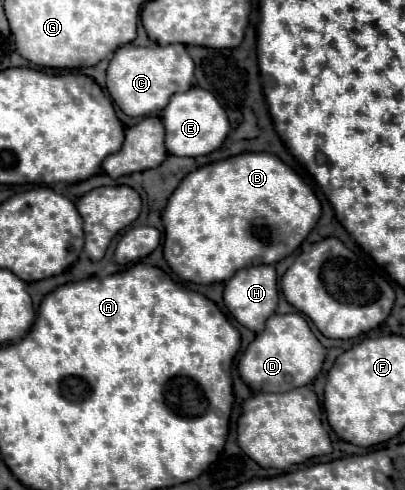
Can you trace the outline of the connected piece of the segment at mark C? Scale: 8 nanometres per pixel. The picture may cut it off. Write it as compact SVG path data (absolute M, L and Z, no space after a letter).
M129 43L115 51L107 67L107 89L119 109L129 117L153 115L169 103L173 93L187 91L189 87L193 87L193 59L181 43L165 47L137 47Z

